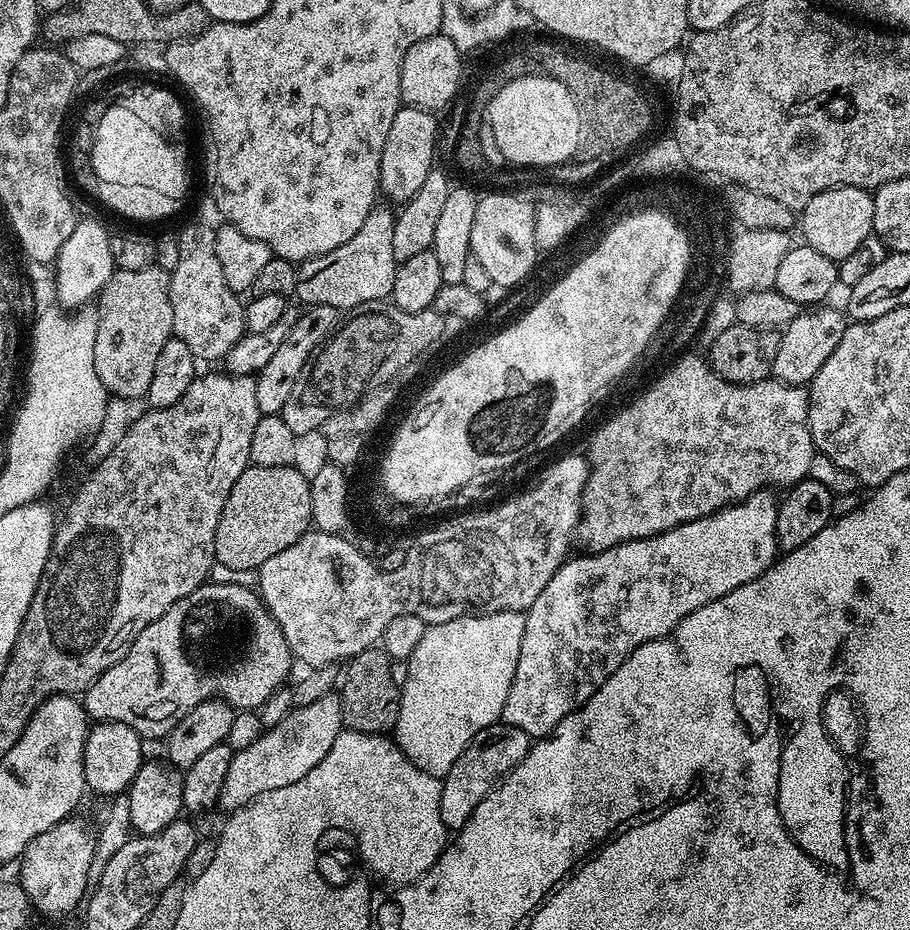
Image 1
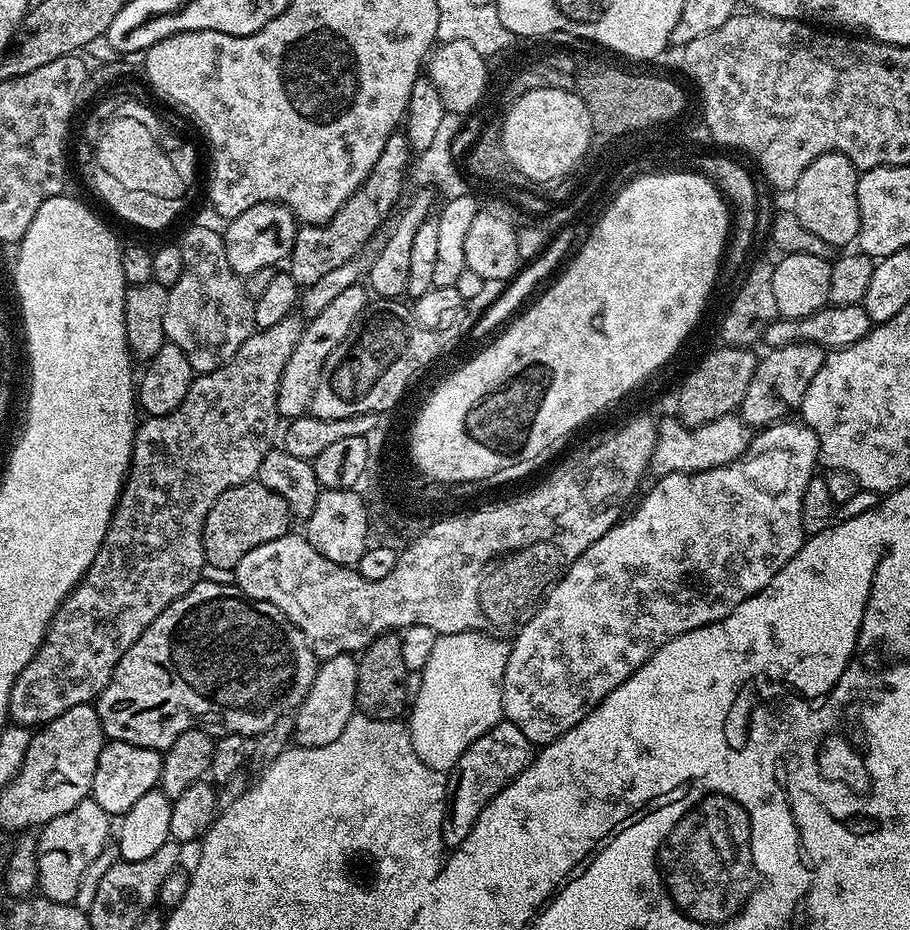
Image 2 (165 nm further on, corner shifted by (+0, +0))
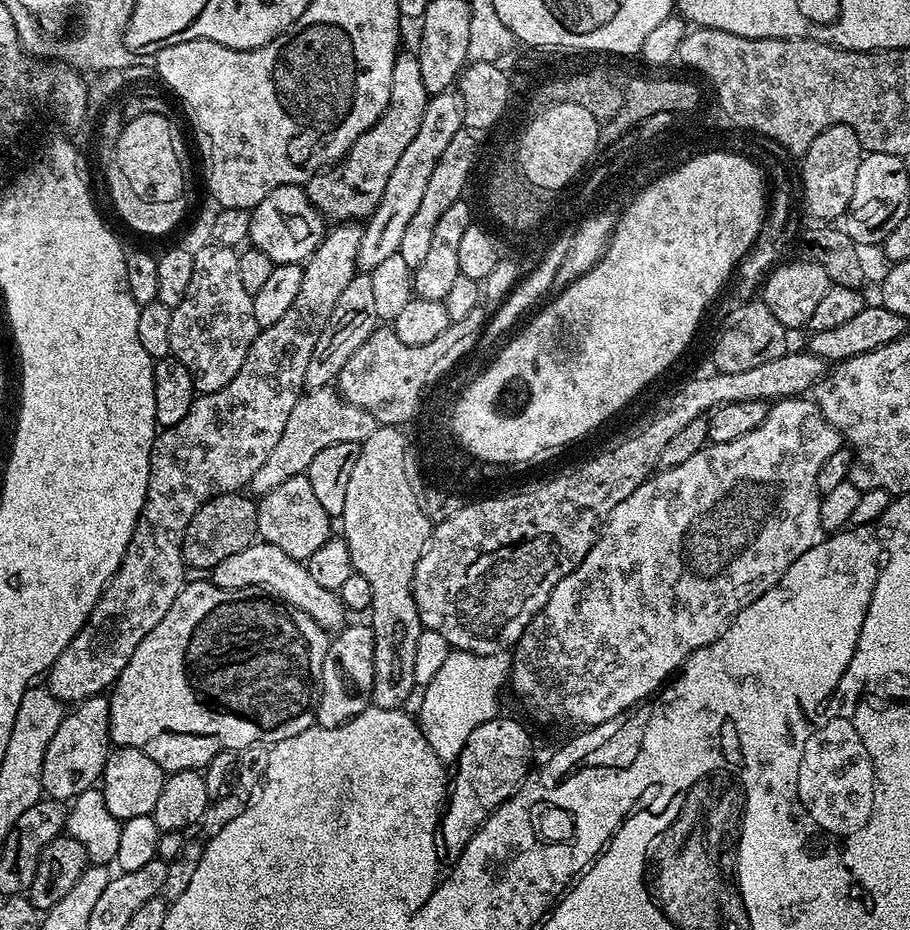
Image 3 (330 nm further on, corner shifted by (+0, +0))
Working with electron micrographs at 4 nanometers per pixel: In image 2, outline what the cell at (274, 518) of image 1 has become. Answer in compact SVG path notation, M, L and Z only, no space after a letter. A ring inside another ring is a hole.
M253 478L226 490L210 506L210 514L206 514L206 522L202 526L202 550L204 563L209 569L221 568L231 573L238 562L242 562L245 554L250 554L254 546L262 546L262 542L274 542L274 538L289 535L288 520L290 513L286 502L274 490L262 486Z

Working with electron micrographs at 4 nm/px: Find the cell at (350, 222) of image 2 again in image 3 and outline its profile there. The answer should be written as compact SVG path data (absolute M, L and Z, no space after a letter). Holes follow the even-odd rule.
M401 51L394 62L394 78L390 82L390 102L382 118L378 118L378 122L374 122L374 126L370 126L370 130L366 130L366 134L362 134L362 138L358 138L358 142L350 146L343 160L325 168L322 172L315 172L308 179L308 183L303 185L304 192L321 216L329 221L334 220L332 222L368 220L383 198L386 182L389 181L394 166L398 164L398 158L405 153L406 146L414 139L414 134L418 133L428 99L428 91L422 86L422 74L418 70L415 51Z

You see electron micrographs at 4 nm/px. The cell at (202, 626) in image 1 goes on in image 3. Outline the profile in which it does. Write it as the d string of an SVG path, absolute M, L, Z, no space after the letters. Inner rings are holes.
M207 579L185 583L184 588L174 598L174 606L166 610L166 618L138 642L134 654L130 654L130 662L122 670L110 689L108 709L110 710L110 726L108 735L111 743L118 748L142 750L142 754L154 758L165 774L182 770L207 769L209 762L223 752L239 753L241 748L255 744L274 745L286 738L294 738L294 734L302 734L302 730L316 724L316 703L320 700L320 679L322 678L322 662L326 662L326 650L330 643L329 633L310 614L298 610L294 606L277 600L268 594L249 594L241 590L232 592L228 588L220 588Z

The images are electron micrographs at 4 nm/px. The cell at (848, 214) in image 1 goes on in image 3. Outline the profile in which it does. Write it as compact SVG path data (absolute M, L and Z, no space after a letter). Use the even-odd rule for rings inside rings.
M835 124L822 130L822 134L810 142L810 150L806 150L799 161L798 184L804 187L804 208L816 219L813 221L836 222L847 213L850 198L854 195L858 166L865 155L858 134L854 134L854 130L845 124Z

